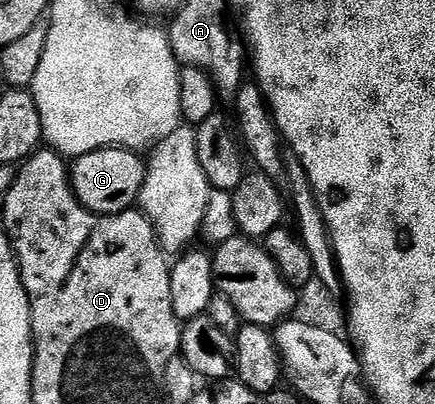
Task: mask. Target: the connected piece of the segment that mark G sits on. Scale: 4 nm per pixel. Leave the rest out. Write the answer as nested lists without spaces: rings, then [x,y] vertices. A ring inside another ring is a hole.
[[[98,148],[74,157],[69,164],[69,175],[79,205],[98,216],[116,216],[134,209],[147,176],[144,157],[139,156],[142,155],[130,148]]]

